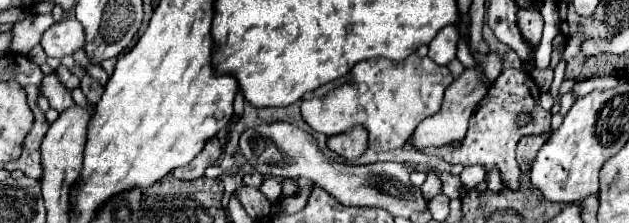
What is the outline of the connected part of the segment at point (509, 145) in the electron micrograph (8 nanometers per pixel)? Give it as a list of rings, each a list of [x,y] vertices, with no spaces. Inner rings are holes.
[[[505,69],[501,73],[501,77],[497,79],[497,83],[487,93],[487,97],[479,103],[479,107],[471,115],[469,129],[467,129],[467,135],[463,137],[461,145],[459,147],[443,145],[443,147],[435,147],[435,149],[423,149],[423,153],[435,155],[435,157],[447,161],[449,165],[457,165],[457,163],[461,163],[465,167],[467,165],[483,165],[487,171],[497,167],[501,173],[503,185],[509,185],[509,189],[517,189],[521,171],[515,161],[515,147],[517,147],[519,139],[525,135],[535,135],[537,129],[551,129],[551,113],[543,111],[539,107],[539,101],[537,101],[539,93],[541,91],[535,85],[535,81],[529,77],[529,73],[525,73],[523,69]],[[519,111],[533,113],[533,123],[529,123],[525,127],[517,127],[515,121],[517,121]]]

